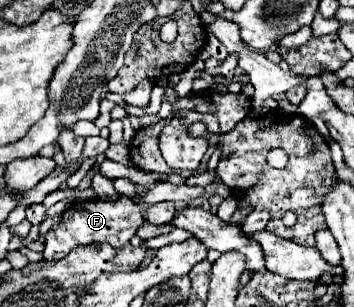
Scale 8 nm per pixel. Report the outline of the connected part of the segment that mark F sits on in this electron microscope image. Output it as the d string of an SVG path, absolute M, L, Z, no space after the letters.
M119 196L113 202L101 200L101 198L95 198L95 200L87 200L85 202L73 202L71 208L67 208L61 214L61 222L47 232L43 256L49 262L61 260L73 248L77 248L81 244L91 244L91 242L107 242L107 244L119 248L119 246L129 244L131 236L135 236L135 232L137 232L137 228L141 224L143 224L143 214L141 214L139 204L131 202L125 196Z

